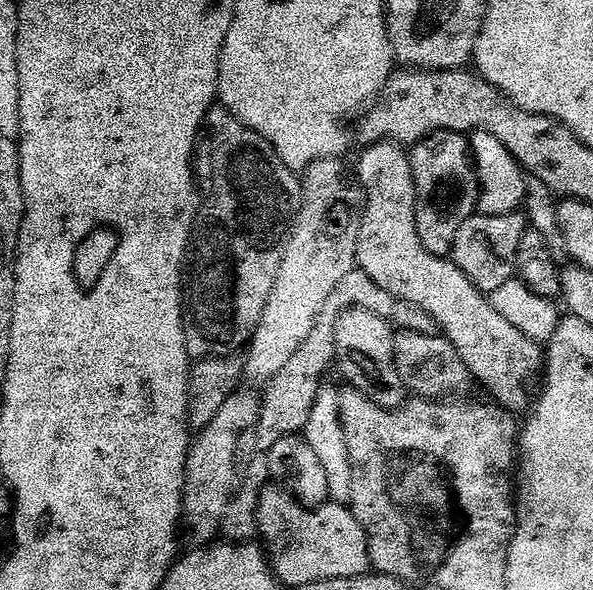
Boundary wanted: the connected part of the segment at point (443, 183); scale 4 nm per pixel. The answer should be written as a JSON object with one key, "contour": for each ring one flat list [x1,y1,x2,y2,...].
{"contour":[[433,132,426,140,412,145,409,161,415,178,417,201,413,209,419,242,423,242,431,254,448,257,453,251,459,226,478,211,479,185,470,137,463,132]]}

